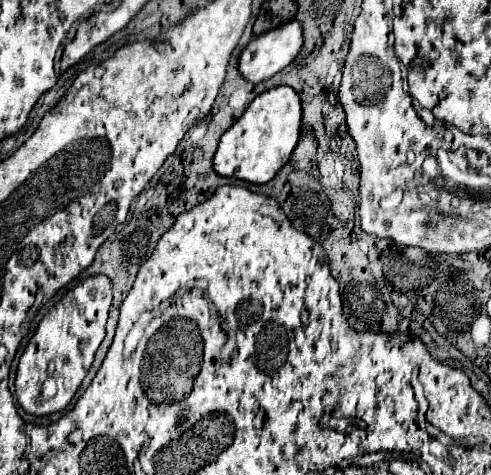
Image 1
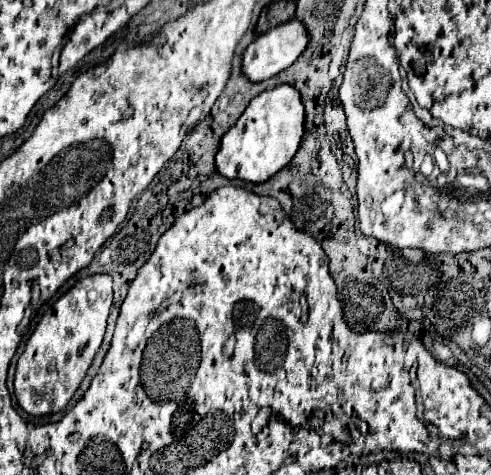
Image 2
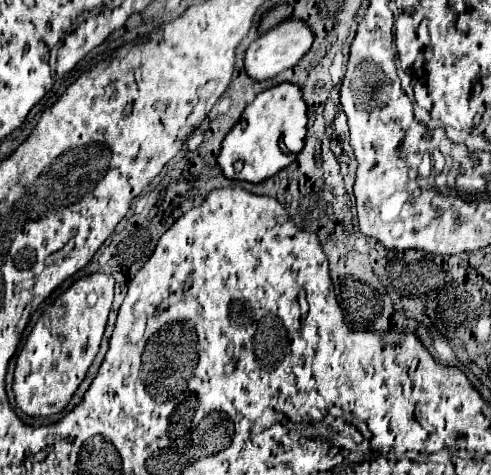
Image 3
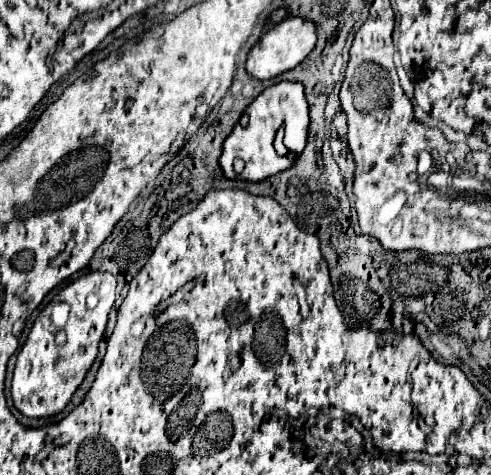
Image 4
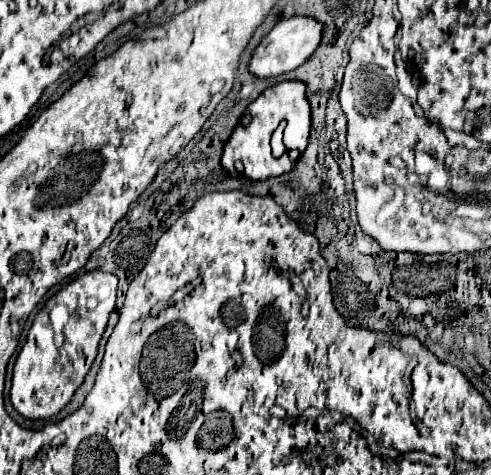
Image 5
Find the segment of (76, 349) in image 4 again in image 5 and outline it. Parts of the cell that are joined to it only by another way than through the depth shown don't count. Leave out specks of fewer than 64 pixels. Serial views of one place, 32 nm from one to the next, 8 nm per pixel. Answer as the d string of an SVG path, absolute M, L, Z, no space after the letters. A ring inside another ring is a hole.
M92 270L74 278L68 286L56 292L36 314L32 328L26 336L26 342L16 358L14 376L12 376L10 400L12 406L18 410L18 414L32 420L44 420L56 416L70 402L72 394L84 382L98 354L98 342L106 330L108 316L112 310L116 310L116 290L118 290L118 278L114 274ZM60 302L70 306L70 312L78 310L80 318L68 320L68 324L64 326L64 344L56 346L48 314L52 306Z

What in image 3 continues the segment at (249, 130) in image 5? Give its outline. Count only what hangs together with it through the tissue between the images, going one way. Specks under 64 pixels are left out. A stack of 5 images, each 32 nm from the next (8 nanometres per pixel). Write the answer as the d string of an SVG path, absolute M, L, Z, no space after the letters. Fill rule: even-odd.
M282 82L278 86L272 86L264 92L260 92L254 102L250 102L242 114L242 120L228 132L228 136L224 138L222 142L222 150L220 150L220 156L218 156L218 164L224 172L226 178L234 180L246 180L246 182L262 182L270 176L274 176L276 172L284 170L286 166L292 164L292 160L284 160L282 152L278 150L278 138L280 134L283 137L283 143L292 154L298 154L302 148L304 148L304 134L292 134L292 128L296 132L296 128L300 126L300 122L304 124L308 118L308 108L306 108L306 102L302 98L302 88L298 84L290 84L290 82ZM284 122L288 122L284 126ZM284 128L290 128L284 132ZM236 160L242 160L244 162L244 168L242 172L236 172L234 170L234 162Z

